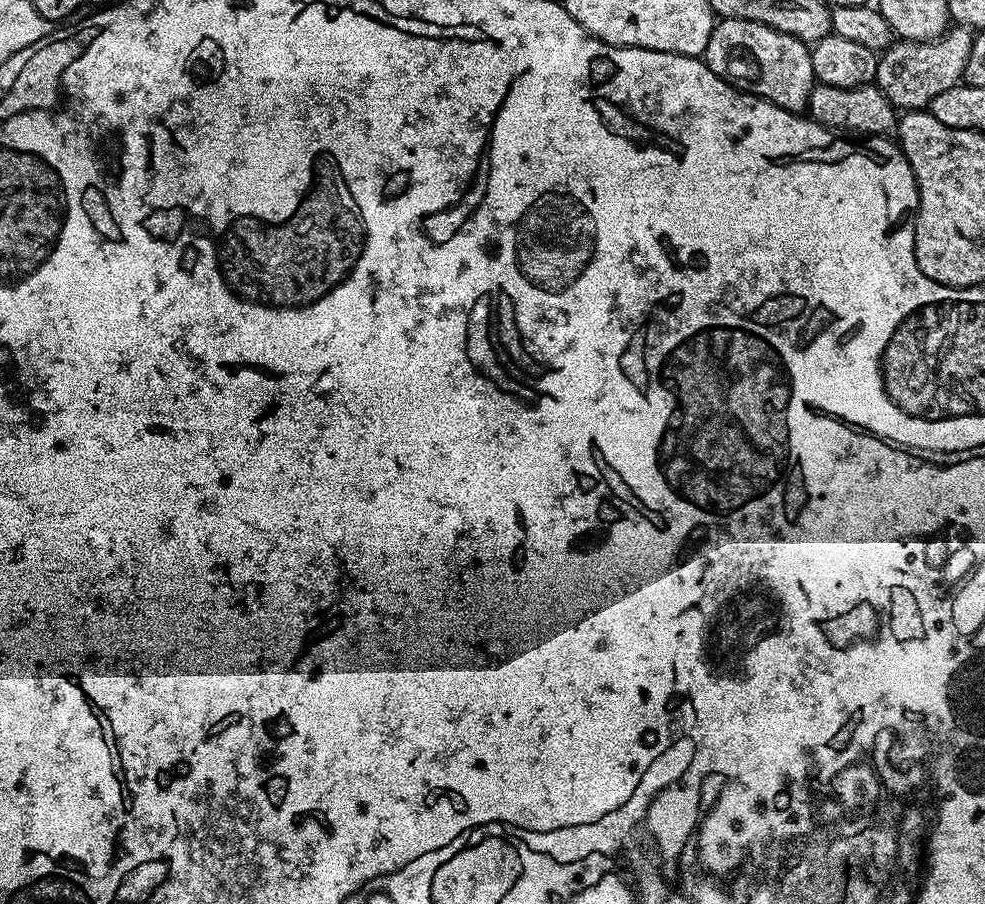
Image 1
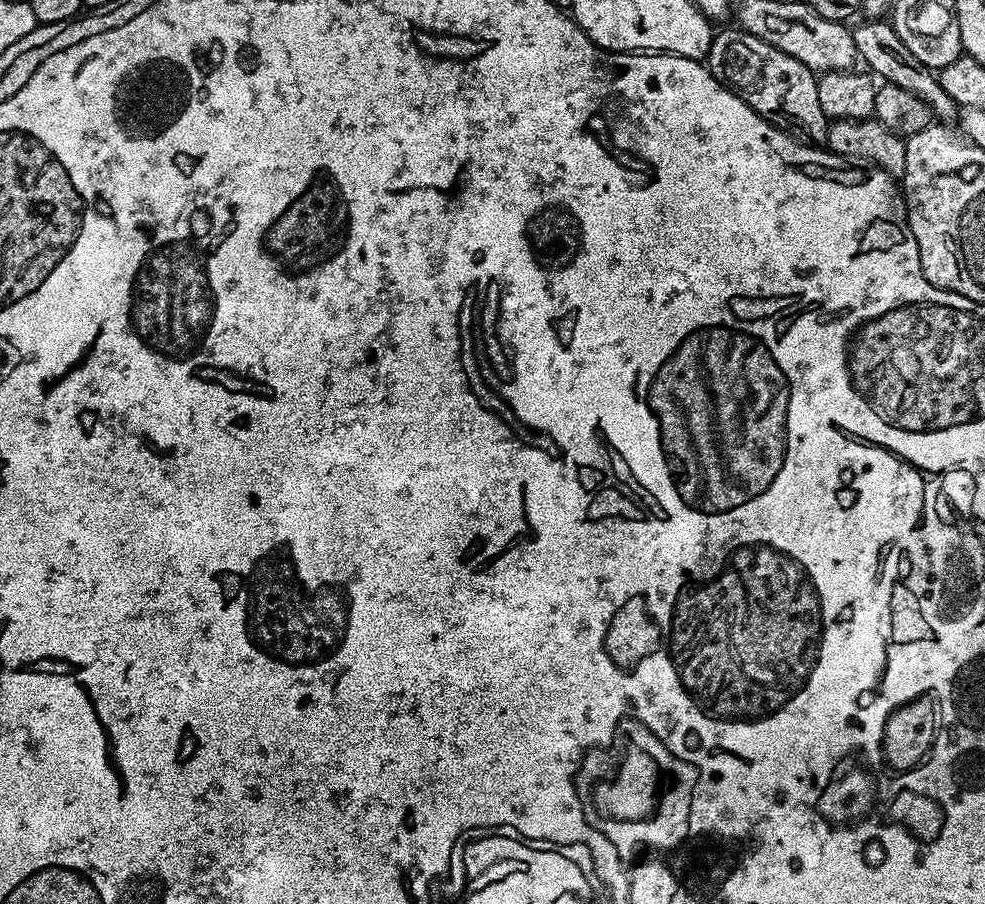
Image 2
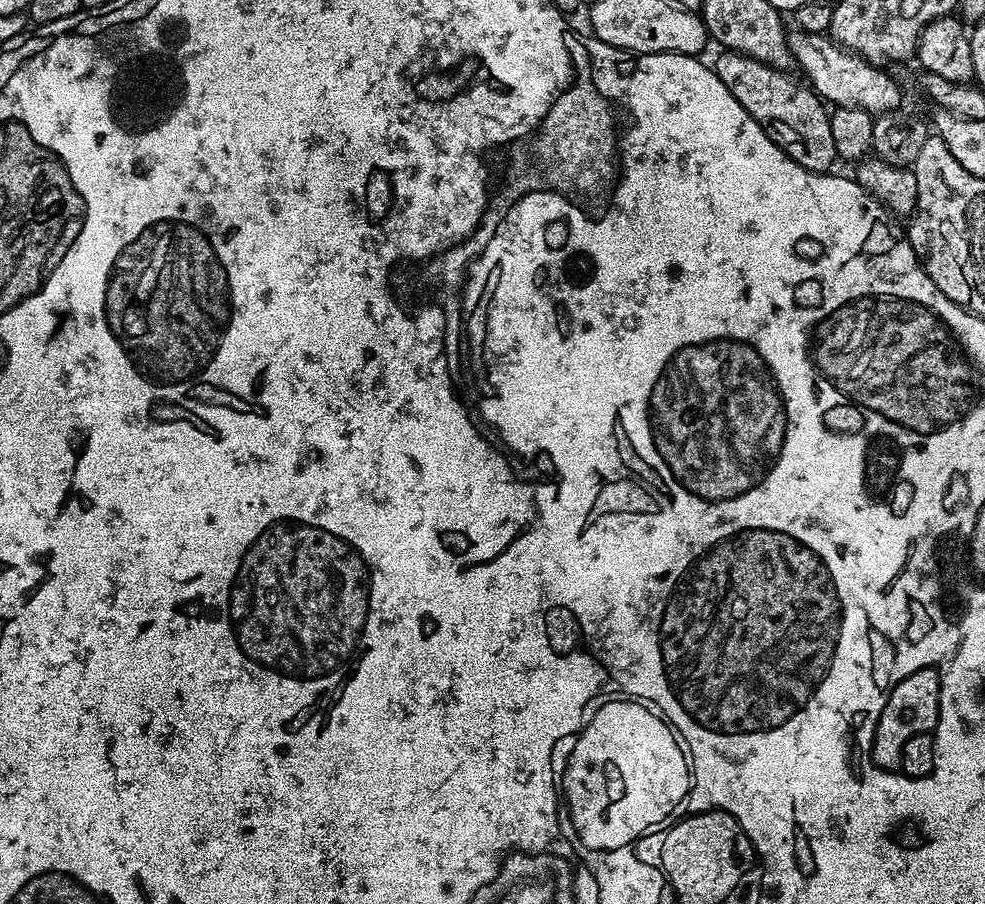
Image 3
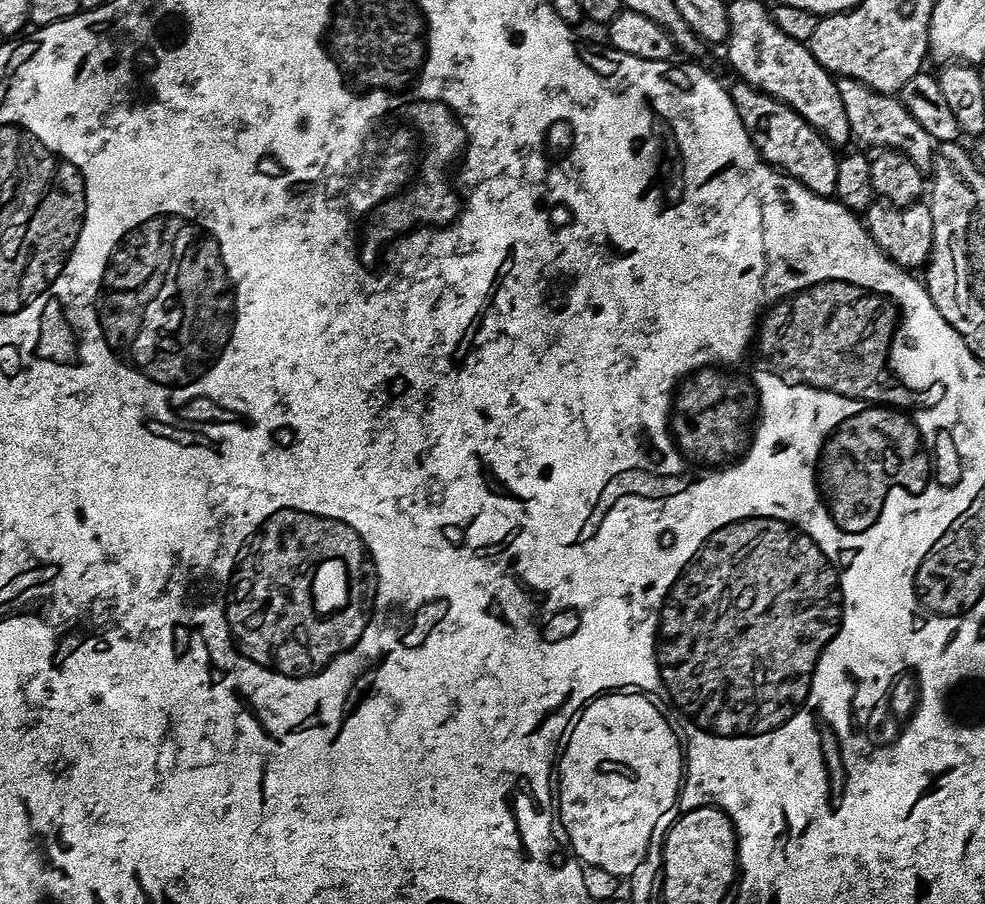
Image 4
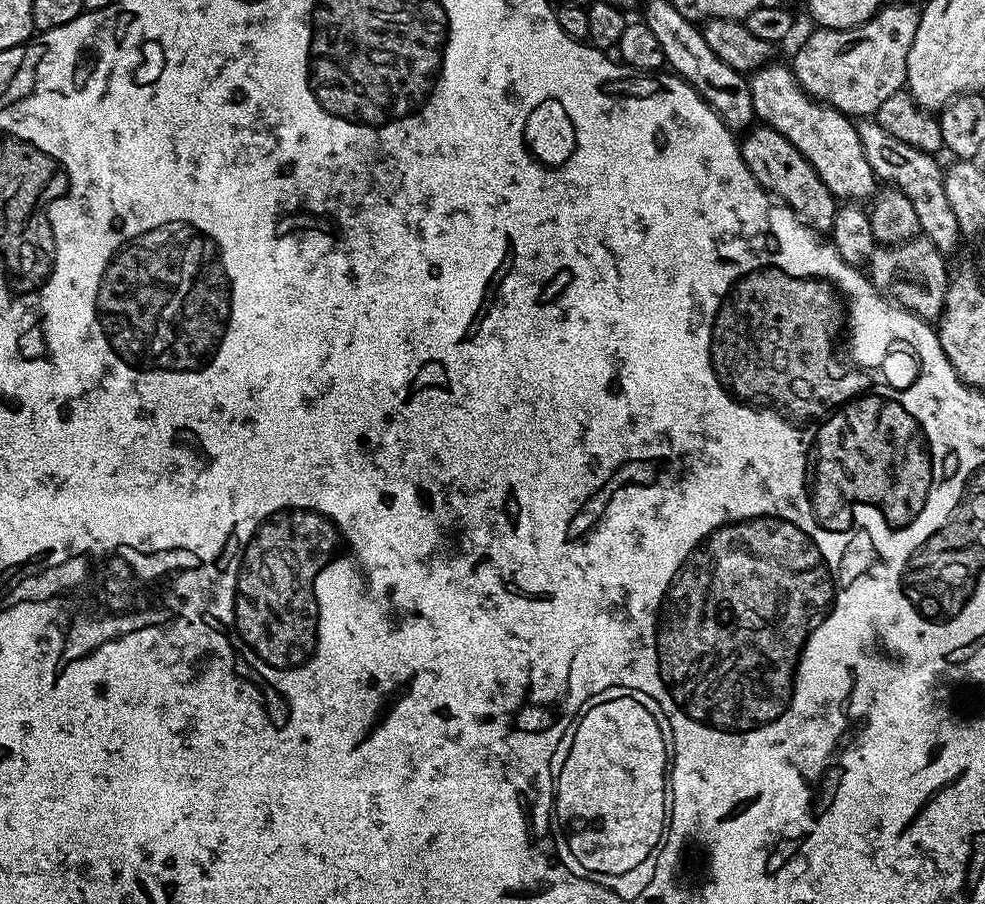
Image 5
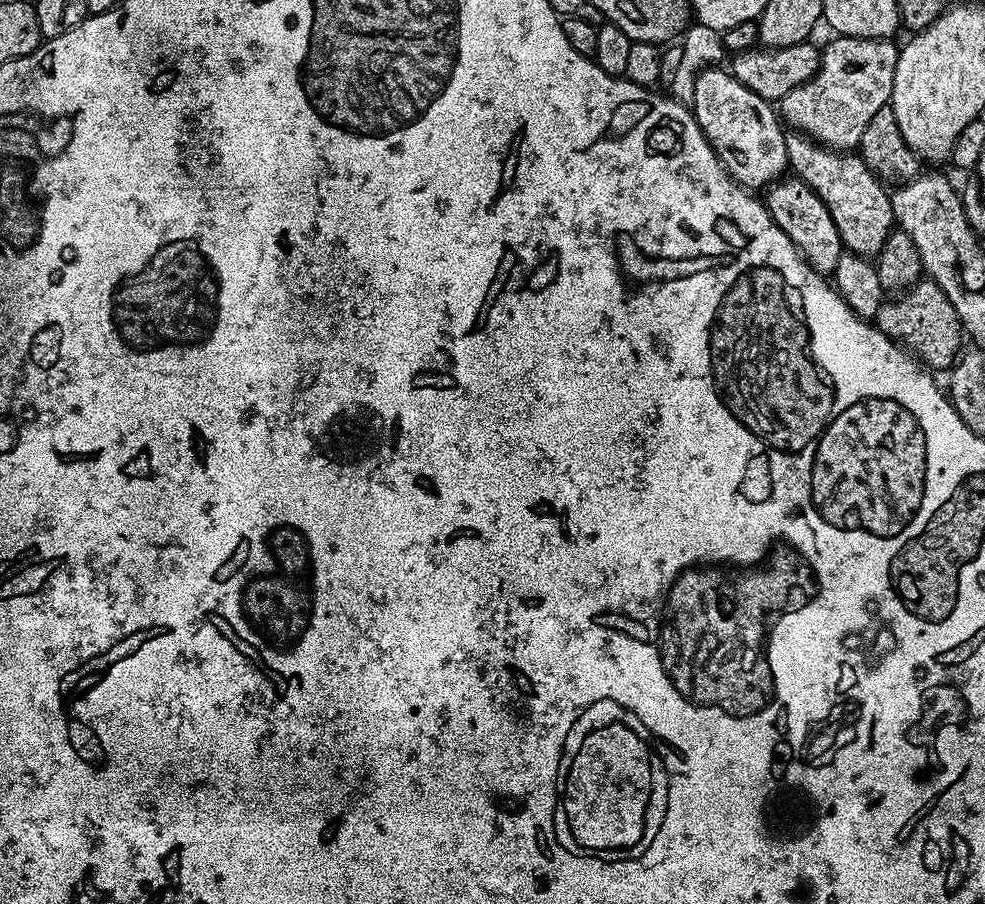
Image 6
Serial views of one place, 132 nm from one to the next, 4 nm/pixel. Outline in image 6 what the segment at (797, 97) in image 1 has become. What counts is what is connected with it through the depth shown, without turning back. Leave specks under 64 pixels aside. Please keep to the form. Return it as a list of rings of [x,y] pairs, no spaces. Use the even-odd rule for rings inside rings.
[[[788,174],[767,189],[766,203],[772,221],[782,234],[786,234],[786,238],[790,238],[790,242],[794,242],[805,262],[818,273],[831,274],[846,249],[838,234],[838,226],[834,226],[834,218],[830,218],[830,210],[826,210],[826,202],[822,202],[822,198],[818,198],[818,194],[814,194],[814,190],[810,190],[799,176]]]

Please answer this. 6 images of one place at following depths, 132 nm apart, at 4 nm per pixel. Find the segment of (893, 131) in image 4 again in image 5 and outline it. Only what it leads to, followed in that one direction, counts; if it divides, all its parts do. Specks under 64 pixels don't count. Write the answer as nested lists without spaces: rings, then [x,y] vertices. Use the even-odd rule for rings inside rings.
[[[864,118],[857,123],[856,129],[862,138],[862,146],[866,150],[866,158],[870,162],[870,170],[874,170],[877,181],[885,185],[900,188],[914,205],[918,213],[920,231],[932,240],[938,250],[945,254],[955,253],[961,247],[960,227],[958,218],[954,216],[954,209],[950,206],[950,198],[946,196],[944,185],[945,169],[935,155],[923,152],[910,142],[902,142],[894,134],[890,134],[884,127],[876,123],[875,119]]]

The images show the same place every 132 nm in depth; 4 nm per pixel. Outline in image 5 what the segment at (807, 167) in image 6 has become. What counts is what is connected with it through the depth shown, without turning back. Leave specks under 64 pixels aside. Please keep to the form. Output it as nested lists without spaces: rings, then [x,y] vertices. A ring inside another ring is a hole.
[[[772,62],[763,68],[759,68],[756,72],[751,73],[748,80],[748,89],[750,90],[752,105],[756,111],[756,120],[761,125],[778,130],[778,134],[782,134],[782,138],[786,138],[786,142],[793,144],[806,158],[806,162],[810,162],[810,166],[814,166],[814,170],[818,170],[818,176],[822,178],[822,182],[826,182],[826,186],[837,201],[871,201],[878,191],[878,181],[874,170],[870,170],[870,162],[866,158],[862,138],[856,129],[857,121],[846,113],[840,112],[829,104],[824,104],[821,100],[816,100],[808,95],[803,86],[796,81],[796,75],[792,72],[791,67],[787,63],[776,63]]]

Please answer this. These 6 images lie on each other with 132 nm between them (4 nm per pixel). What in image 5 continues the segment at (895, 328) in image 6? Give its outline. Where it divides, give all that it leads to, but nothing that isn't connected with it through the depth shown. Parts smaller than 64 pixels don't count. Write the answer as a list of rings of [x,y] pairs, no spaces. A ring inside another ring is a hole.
[[[921,234],[905,244],[877,247],[872,261],[866,265],[866,272],[872,284],[889,300],[907,312],[921,316],[923,320],[936,322],[944,315],[944,299],[950,279],[950,264],[948,268],[944,260],[947,260],[945,253],[940,252],[932,240]]]

